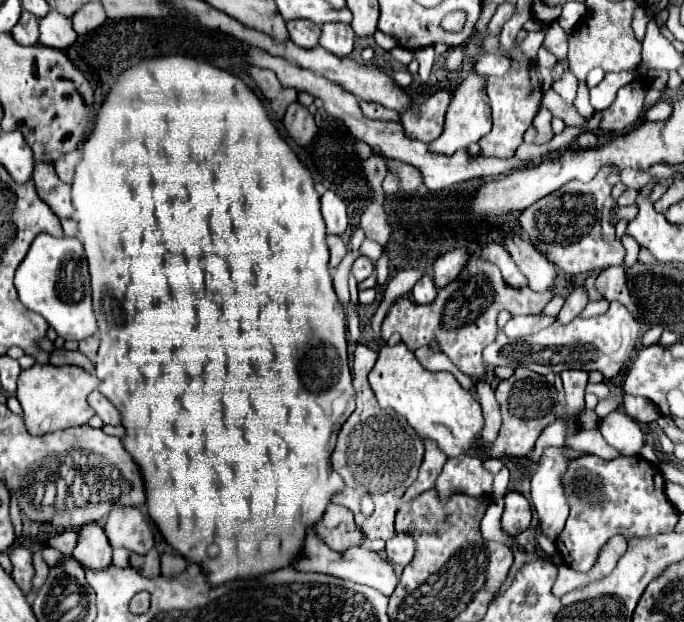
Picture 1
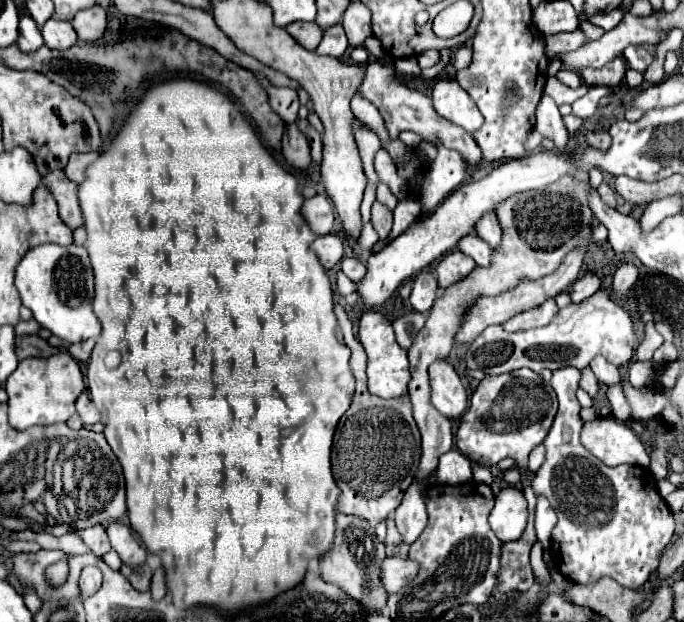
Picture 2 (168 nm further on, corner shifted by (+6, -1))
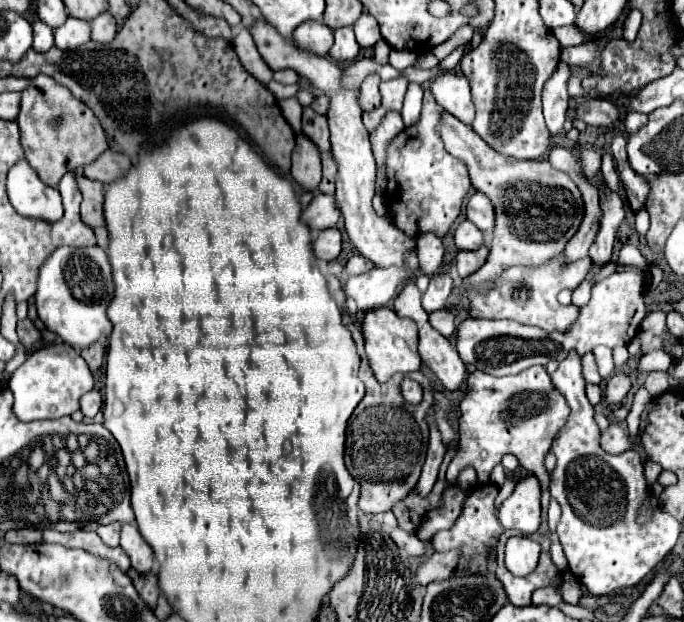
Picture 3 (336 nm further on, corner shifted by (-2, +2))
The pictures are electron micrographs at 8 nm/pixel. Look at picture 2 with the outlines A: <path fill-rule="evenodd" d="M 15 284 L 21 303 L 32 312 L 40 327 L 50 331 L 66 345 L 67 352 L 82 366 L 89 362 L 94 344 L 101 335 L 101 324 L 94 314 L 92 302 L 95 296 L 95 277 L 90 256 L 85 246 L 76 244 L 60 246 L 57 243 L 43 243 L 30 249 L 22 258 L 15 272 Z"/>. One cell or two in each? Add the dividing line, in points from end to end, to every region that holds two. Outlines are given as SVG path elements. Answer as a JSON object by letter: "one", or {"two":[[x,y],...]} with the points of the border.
{"A":{"two":[[95,341],[87,339],[66,345]]}}

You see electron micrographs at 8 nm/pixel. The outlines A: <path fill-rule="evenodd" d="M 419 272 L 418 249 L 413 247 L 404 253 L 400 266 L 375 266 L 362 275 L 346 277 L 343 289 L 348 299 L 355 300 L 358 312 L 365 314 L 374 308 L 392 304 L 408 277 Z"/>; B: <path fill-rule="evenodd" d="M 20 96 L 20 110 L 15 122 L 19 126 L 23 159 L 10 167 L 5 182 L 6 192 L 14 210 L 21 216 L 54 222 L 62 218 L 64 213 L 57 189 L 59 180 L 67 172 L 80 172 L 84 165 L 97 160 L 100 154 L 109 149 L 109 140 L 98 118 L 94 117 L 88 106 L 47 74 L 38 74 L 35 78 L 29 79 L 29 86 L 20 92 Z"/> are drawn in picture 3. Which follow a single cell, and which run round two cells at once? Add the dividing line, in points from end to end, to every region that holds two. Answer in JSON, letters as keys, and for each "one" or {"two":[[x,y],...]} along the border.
{"A":"one","B":{"two":[[23,159],[44,182],[56,188]]}}

